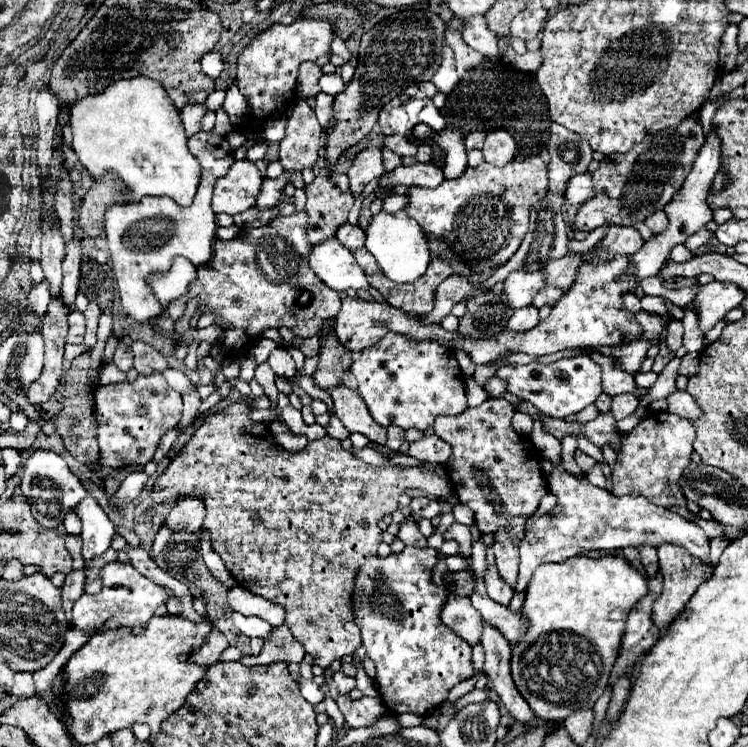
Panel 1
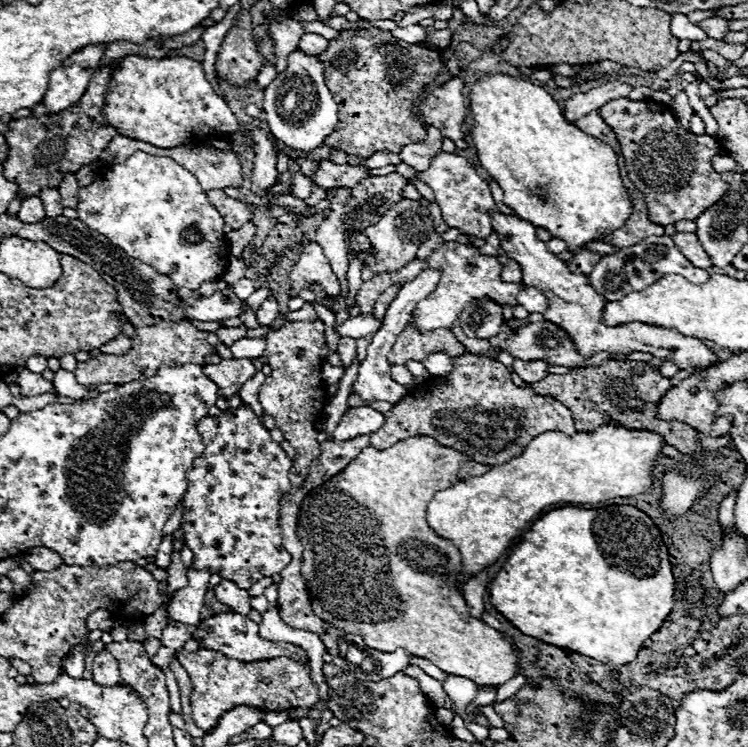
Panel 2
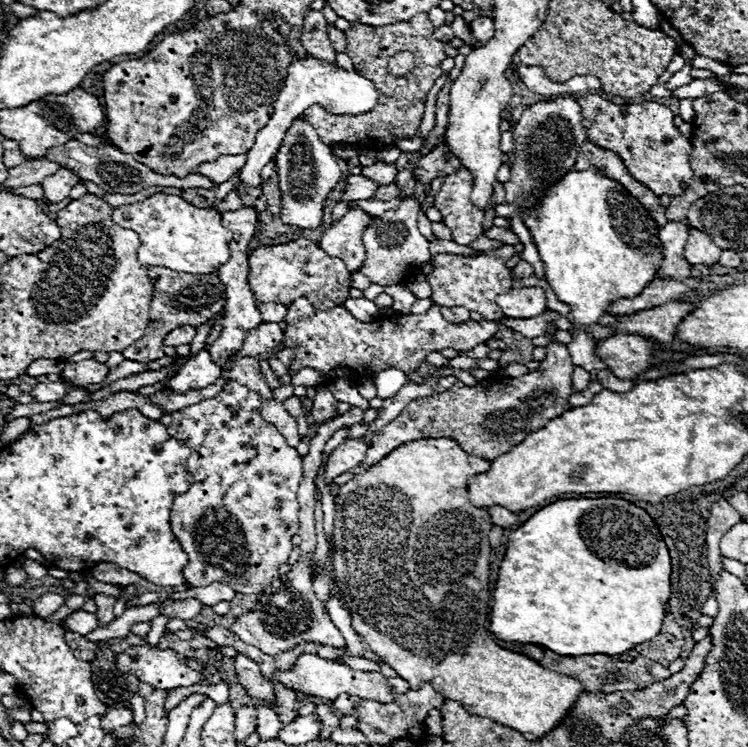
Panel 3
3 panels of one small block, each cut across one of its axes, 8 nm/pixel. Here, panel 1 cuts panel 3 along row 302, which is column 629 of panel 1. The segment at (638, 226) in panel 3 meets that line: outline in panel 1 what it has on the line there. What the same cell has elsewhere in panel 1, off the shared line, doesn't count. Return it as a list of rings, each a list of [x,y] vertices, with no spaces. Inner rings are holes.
[[[578,556],[562,564],[538,566],[538,570],[532,574],[526,590],[526,600],[522,604],[522,614],[528,620],[528,630],[520,638],[520,642],[510,646],[510,668],[514,684],[538,718],[548,722],[564,722],[572,712],[580,708],[592,708],[596,704],[614,668],[628,612],[646,594],[646,590],[646,578],[638,570],[634,570],[622,556],[604,556],[596,560]]]

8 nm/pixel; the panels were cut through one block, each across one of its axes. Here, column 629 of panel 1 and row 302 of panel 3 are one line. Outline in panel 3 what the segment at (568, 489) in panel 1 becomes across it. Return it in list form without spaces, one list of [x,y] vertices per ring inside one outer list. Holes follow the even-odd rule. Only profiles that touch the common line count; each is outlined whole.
[[[510,288],[496,298],[508,318],[532,318],[546,312],[546,294],[542,288]]]

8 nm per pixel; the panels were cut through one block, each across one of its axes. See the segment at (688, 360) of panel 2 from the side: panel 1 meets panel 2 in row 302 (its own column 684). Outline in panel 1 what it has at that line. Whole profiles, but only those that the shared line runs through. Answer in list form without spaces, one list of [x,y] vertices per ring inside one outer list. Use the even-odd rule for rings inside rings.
[[[672,544],[658,546],[658,558],[660,558],[660,570],[662,570],[662,576],[664,576],[664,590],[658,596],[658,600],[654,602],[652,620],[658,626],[658,630],[664,632],[664,628],[668,628],[668,624],[680,614],[680,610],[692,598],[694,590],[712,576],[714,564],[712,562],[702,562],[702,560],[690,556],[688,550],[684,550],[682,546],[672,546]]]

